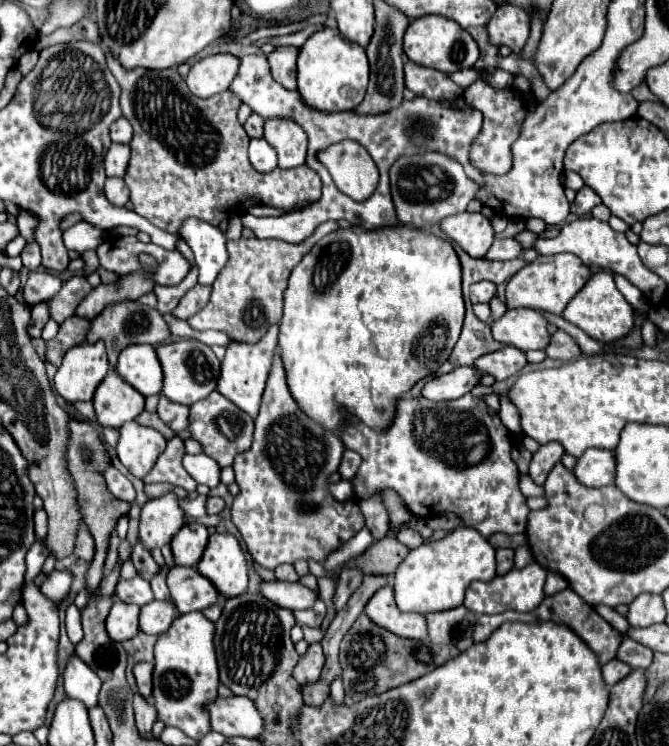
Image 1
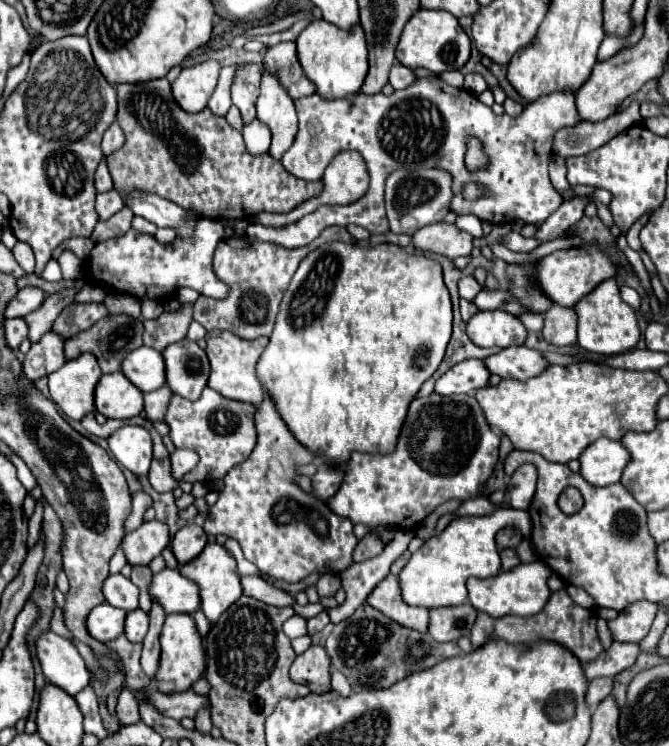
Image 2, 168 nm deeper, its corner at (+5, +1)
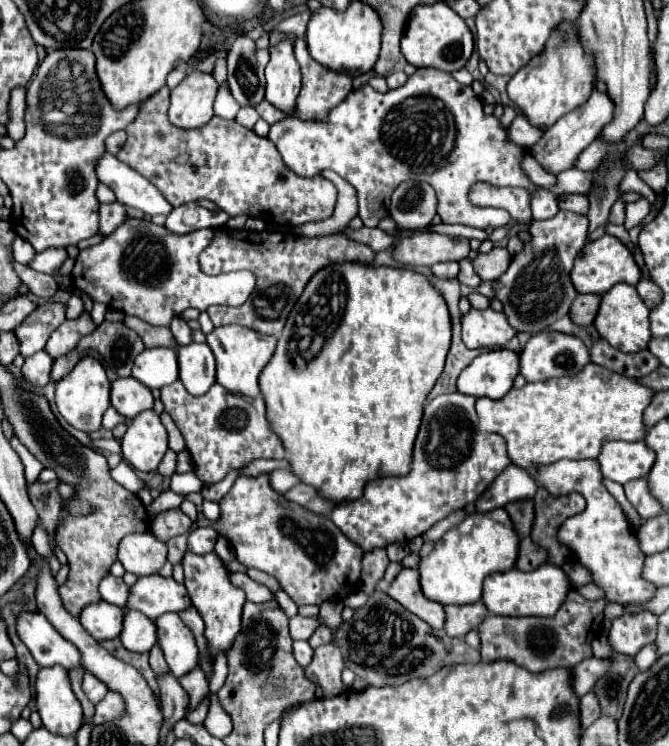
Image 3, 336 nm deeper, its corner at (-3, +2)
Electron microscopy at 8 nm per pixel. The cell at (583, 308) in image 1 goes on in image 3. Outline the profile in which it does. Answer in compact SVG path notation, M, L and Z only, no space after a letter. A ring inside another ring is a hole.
M619 283L603 295L601 309L595 317L595 327L603 339L607 339L615 349L621 349L623 353L637 353L647 349L647 343L653 337L649 329L649 309L641 301L637 289L627 283Z

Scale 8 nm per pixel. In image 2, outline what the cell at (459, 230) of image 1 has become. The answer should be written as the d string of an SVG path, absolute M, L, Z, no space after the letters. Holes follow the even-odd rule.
M433 222L413 234L413 246L419 252L437 252L455 260L471 254L473 236L465 230L459 230L455 224Z

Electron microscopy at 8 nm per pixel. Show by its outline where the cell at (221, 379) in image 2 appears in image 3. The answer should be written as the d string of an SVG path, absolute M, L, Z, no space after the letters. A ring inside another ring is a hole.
M225 325L225 327L215 327L207 335L207 345L211 347L215 359L217 359L217 383L223 385L227 391L233 393L243 393L247 397L259 397L259 375L273 357L277 337L275 335L265 335L259 331L253 331L243 325Z

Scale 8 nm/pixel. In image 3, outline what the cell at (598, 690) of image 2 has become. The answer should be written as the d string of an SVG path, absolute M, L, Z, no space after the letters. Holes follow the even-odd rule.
M587 693L579 699L579 719L581 719L581 729L587 729L595 719L599 719L601 709L599 701L595 701L595 693Z

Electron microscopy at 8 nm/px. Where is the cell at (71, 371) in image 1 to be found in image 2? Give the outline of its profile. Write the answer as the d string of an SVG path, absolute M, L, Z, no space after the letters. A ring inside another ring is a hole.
M85 352L69 362L65 362L65 366L61 366L59 370L49 374L49 392L53 402L61 408L61 412L73 420L81 420L87 412L95 410L93 406L93 390L97 380L101 378L101 368L97 358L91 352Z

